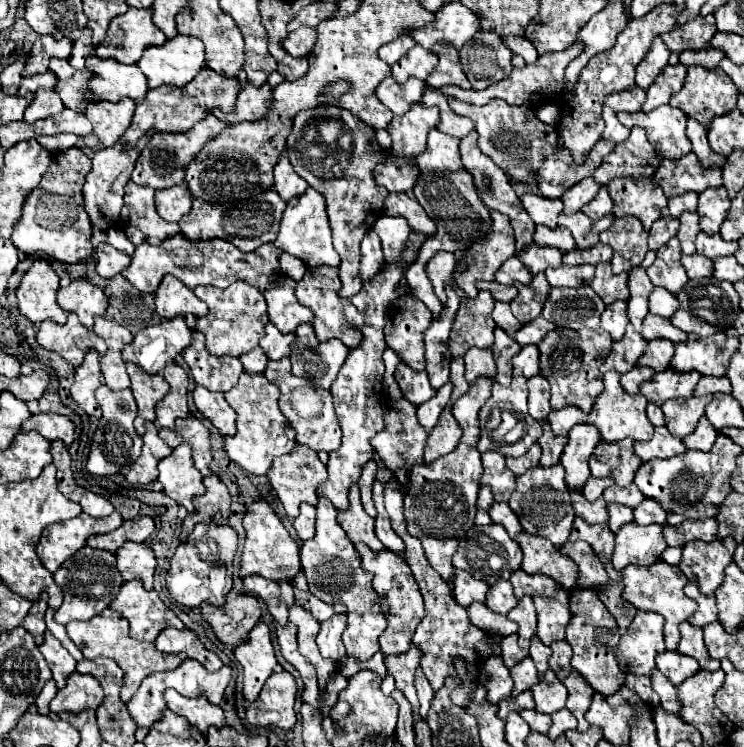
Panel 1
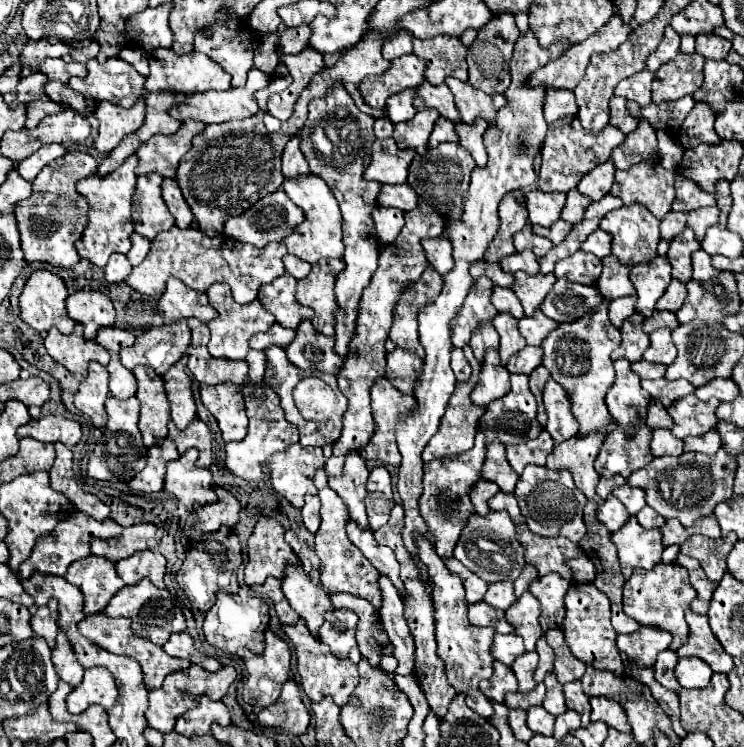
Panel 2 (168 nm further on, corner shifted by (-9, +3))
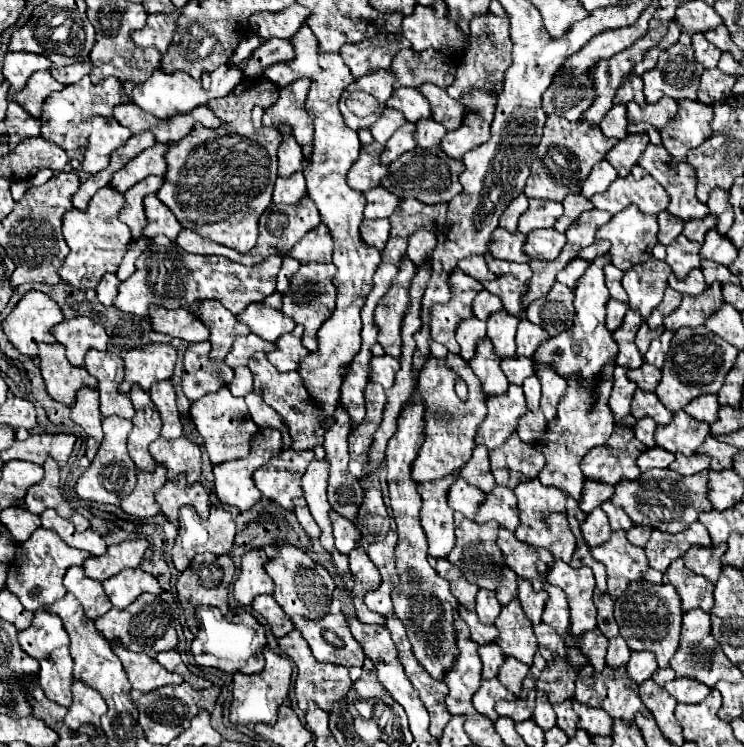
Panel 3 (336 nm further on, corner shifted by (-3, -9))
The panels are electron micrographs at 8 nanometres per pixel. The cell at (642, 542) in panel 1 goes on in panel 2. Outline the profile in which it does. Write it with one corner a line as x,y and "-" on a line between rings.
634,516
620,530
612,532
610,538
618,548
620,568
626,580
630,578
634,568
652,570
656,564
660,564
664,550
660,530
644,530

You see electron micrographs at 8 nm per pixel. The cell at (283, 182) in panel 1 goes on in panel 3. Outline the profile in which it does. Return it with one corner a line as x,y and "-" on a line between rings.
278,126
278,130
286,136
278,148
278,176
292,176
302,168
302,148
298,148
288,126

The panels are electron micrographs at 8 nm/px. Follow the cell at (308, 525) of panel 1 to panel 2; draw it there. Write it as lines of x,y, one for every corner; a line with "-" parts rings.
308,496
306,504
302,506
302,522
310,532
316,532
320,526
320,498

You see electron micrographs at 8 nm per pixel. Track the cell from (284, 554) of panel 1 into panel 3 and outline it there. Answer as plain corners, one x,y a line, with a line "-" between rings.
252,548
252,550
248,550
248,552
242,556
242,570
240,570
238,580
234,582
234,598
236,598
238,604
250,606
252,600
254,600
254,596
260,596
260,594
272,594
274,582
270,580
270,576
266,576
266,570
264,570
266,562
268,562
268,556
266,556
260,548

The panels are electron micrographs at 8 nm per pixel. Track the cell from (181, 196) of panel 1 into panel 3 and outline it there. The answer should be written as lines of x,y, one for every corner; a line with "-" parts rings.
150,194
144,198
144,208
146,208
146,216
148,216
148,228
144,230
146,238
154,238
158,234
164,234
170,240
176,240
182,226
178,224
176,216
166,208
166,204
162,204
158,200
156,194

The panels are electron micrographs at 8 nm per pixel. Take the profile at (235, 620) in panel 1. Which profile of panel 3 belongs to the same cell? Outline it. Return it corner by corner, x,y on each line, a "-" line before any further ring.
198,608
196,612
200,632
192,642
192,656
200,666
212,666
222,672
242,672
242,674
256,674
264,668
262,648
266,644
264,626
260,622
232,622
224,618
216,608

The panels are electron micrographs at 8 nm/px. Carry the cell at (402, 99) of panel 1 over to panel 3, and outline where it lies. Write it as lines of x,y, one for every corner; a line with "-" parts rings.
386,108
386,110
382,112
380,120
378,120
374,126
370,126
370,132
372,132
372,136
374,136
376,142
386,144
388,138
390,138
404,122
406,122
406,118
402,116
402,112
394,110
394,108

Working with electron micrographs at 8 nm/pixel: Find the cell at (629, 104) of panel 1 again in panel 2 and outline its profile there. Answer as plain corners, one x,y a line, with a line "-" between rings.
642,70
636,76
630,76
626,80
622,80
616,90
614,96
622,96
628,100
634,100
638,104
650,104
650,84
654,80
654,74
650,70

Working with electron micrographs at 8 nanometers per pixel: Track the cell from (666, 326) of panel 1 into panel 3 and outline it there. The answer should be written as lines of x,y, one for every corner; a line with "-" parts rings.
642,324
640,330
638,330
638,334
636,334
636,346
638,346
638,350
640,350
642,354
646,354
648,346
650,346
650,342
652,342
654,338
658,338
658,330
650,330
648,324

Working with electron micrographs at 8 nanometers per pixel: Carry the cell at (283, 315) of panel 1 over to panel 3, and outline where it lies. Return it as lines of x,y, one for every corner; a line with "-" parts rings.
274,292
266,296
262,302
248,304
242,314
238,314
238,320
250,326
254,334
258,334
262,340
276,342
282,334
290,332
296,322
282,314
282,294

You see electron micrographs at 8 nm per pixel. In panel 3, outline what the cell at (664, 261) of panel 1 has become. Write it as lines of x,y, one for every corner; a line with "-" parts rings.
678,236
668,246
666,264
672,268
676,278
684,278
690,272
690,268
700,268
698,250
700,250
700,244
694,244
694,242
686,240
684,236

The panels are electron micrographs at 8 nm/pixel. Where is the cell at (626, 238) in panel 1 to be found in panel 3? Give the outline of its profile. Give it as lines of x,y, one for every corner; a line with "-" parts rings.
628,206
614,214
608,224
598,228
596,238
610,240
612,264
620,270
628,270
652,258
652,248
658,244
656,234
656,216
646,216
636,206

